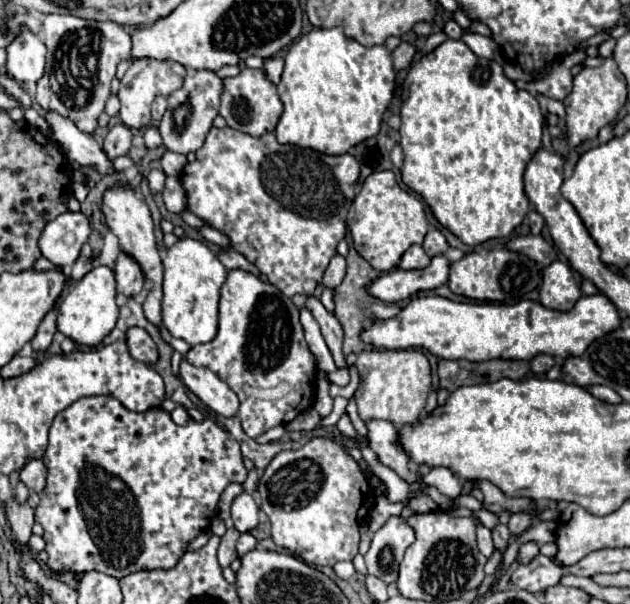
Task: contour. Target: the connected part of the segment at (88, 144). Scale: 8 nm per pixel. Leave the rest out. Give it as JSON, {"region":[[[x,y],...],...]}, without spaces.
{"region":[[[53,111],[45,113],[45,119],[47,119],[49,127],[53,129],[51,141],[59,147],[59,151],[69,161],[77,161],[83,167],[91,167],[101,177],[115,173],[113,161],[105,155],[105,151],[99,147],[99,143],[93,139],[93,135],[79,131],[75,127],[75,123],[71,123],[71,119],[55,115]]]}

